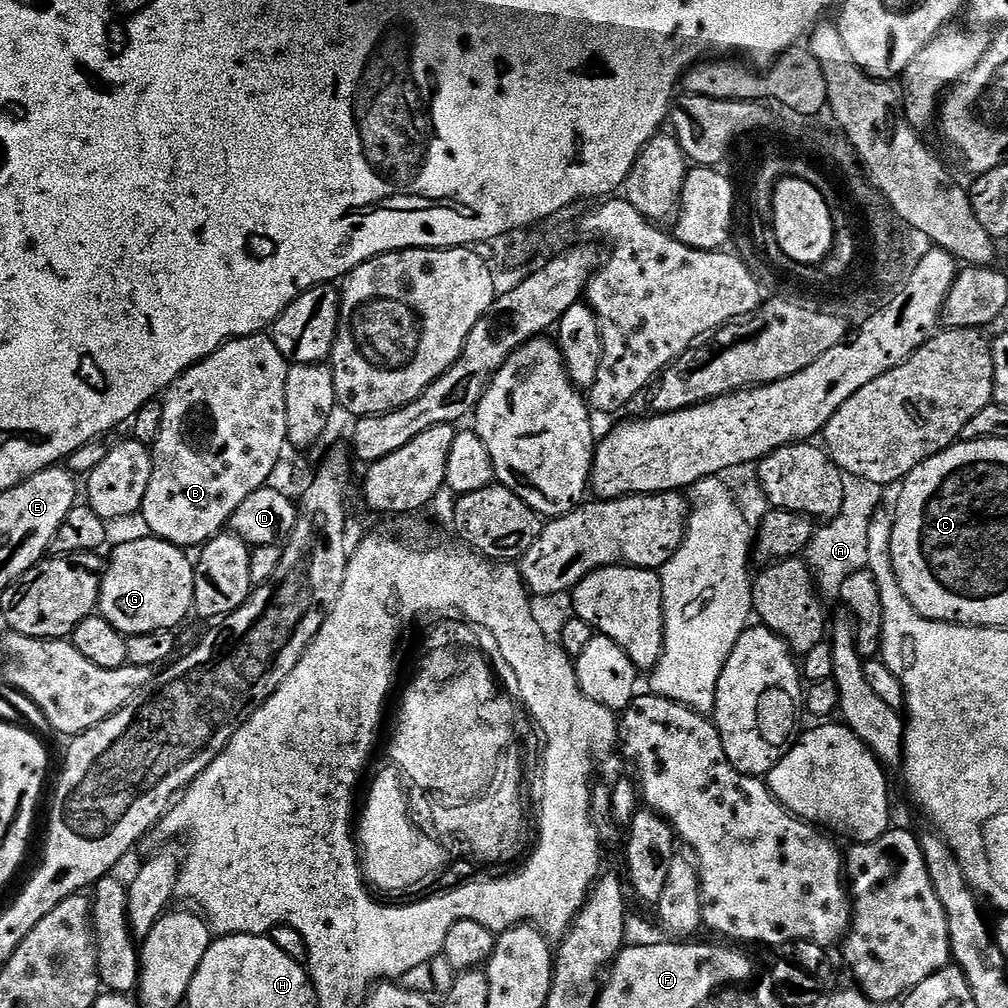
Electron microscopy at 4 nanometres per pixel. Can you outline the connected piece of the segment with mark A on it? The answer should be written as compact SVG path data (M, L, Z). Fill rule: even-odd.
M846 502L842 506L840 515L836 516L832 521L829 521L823 527L825 528L823 532L818 530L813 533L812 540L809 542L807 550L804 553L804 559L807 561L808 567L813 573L817 574L817 585L825 597L837 597L841 592L842 583L846 578L854 573L867 569L869 562L869 526L876 510L877 505L875 503L852 504L852 502Z

